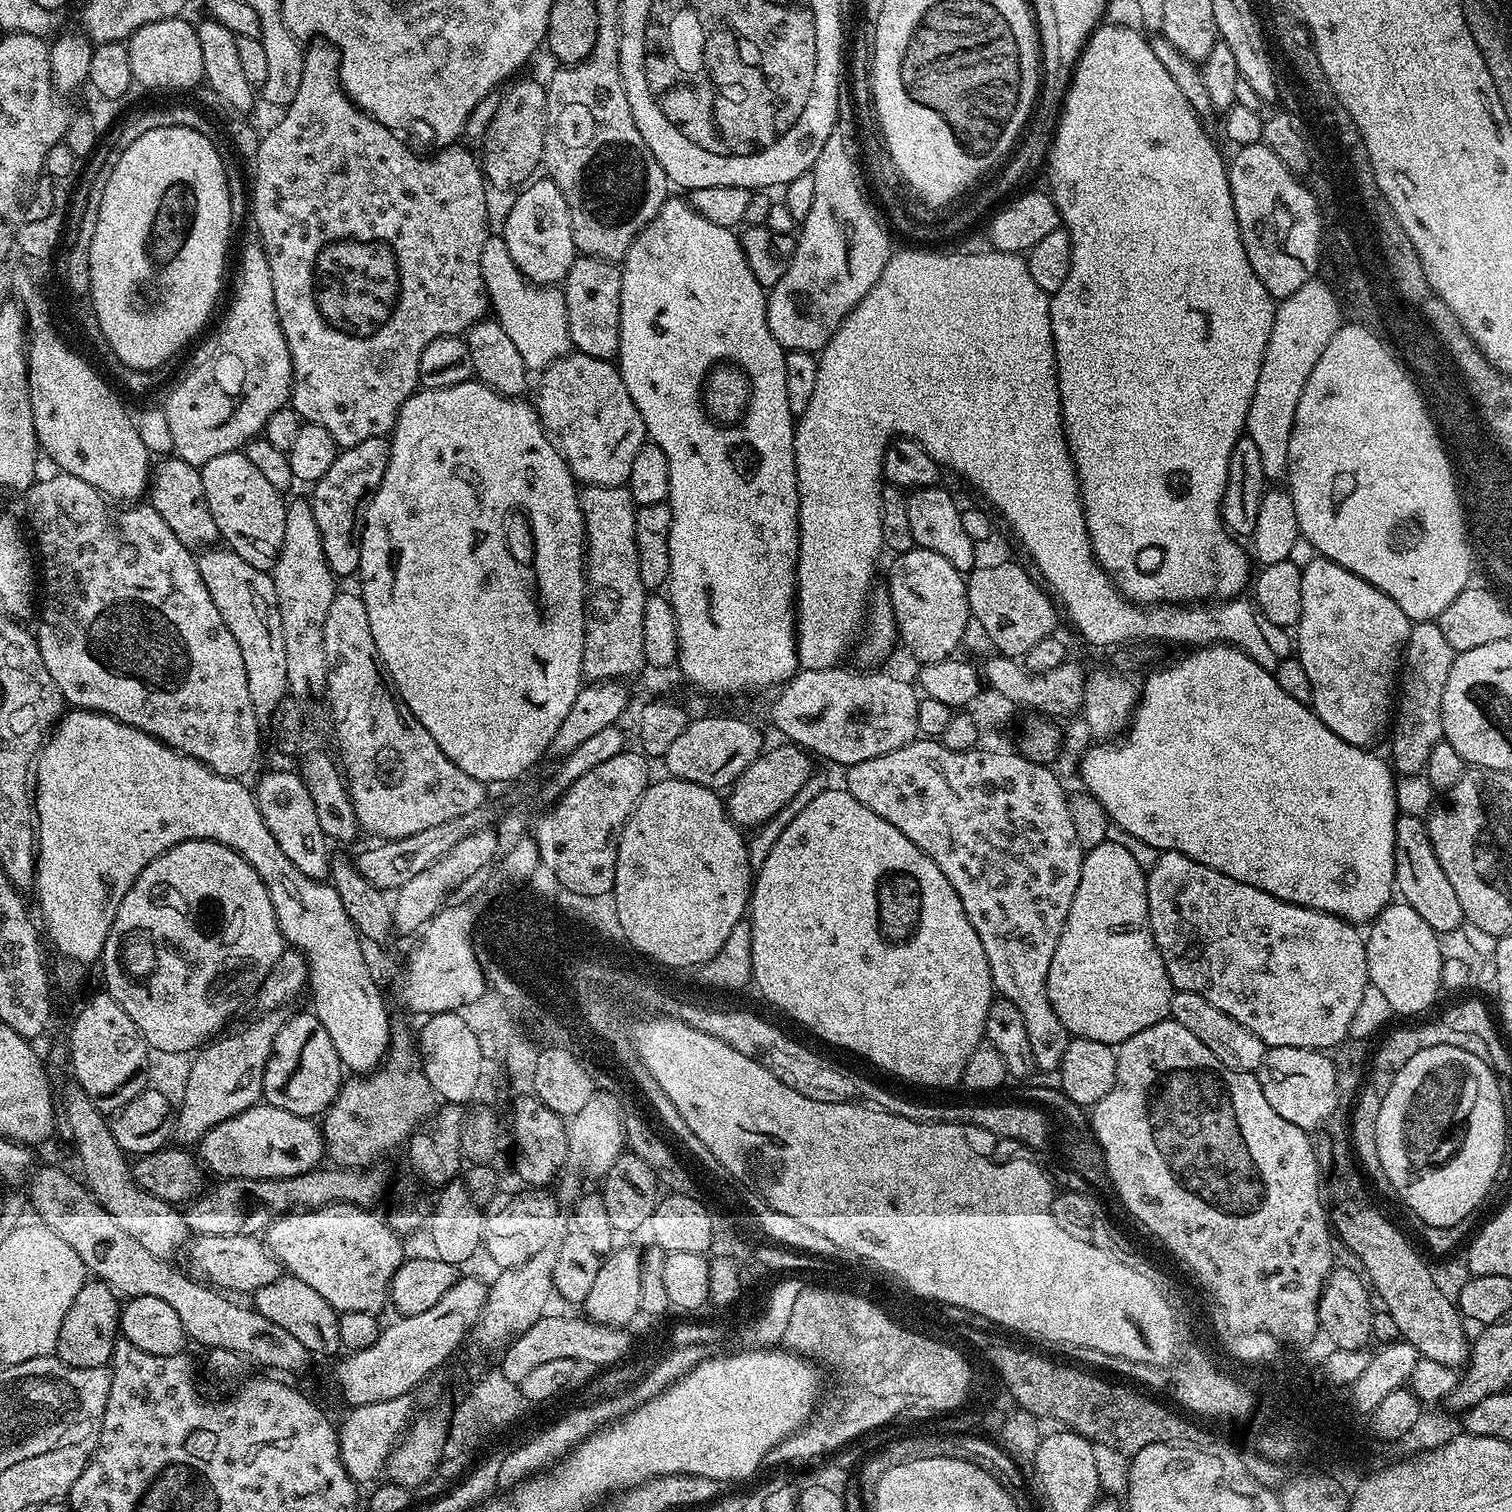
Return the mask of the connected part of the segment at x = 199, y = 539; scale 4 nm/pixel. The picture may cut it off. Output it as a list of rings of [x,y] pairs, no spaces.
[[[172,454],[167,458],[155,461],[154,475],[150,480],[150,503],[153,510],[162,514],[162,522],[166,522],[166,526],[170,526],[170,530],[174,530],[178,542],[182,542],[187,548],[203,550],[220,540],[218,526],[214,526],[214,514],[210,514],[210,506],[206,506],[206,490],[202,490],[200,470],[190,466],[190,462],[181,460],[179,456]]]

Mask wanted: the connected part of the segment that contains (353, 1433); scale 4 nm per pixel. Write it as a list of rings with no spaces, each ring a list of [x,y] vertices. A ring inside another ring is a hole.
[[[411,1395],[390,1398],[386,1402],[358,1404],[351,1409],[348,1418],[339,1425],[340,1457],[347,1472],[357,1483],[363,1484],[383,1471],[387,1458],[407,1429],[412,1412]]]

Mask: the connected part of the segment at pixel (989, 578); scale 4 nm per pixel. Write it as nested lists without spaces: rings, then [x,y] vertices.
[[[1009,562],[994,566],[993,569],[975,567],[967,577],[966,583],[969,613],[974,617],[975,623],[976,620],[980,623],[981,630],[996,647],[993,649],[999,655],[1020,658],[1038,642],[1042,642],[1057,631],[1055,629],[1057,605],[1039,583],[1036,585],[1032,581],[1033,573],[1031,571],[1028,573],[1022,565],[1016,563]]]

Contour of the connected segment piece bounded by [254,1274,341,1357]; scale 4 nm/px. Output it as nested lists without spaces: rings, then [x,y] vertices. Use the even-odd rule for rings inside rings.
[[[281,1274],[277,1280],[270,1282],[270,1286],[262,1286],[254,1294],[254,1307],[262,1318],[270,1318],[270,1322],[275,1322],[277,1326],[282,1326],[306,1350],[313,1356],[332,1356],[335,1352],[341,1351],[340,1339],[338,1338],[338,1322],[340,1313],[322,1294],[317,1294],[312,1287],[306,1286],[302,1278],[294,1278],[287,1274]]]

